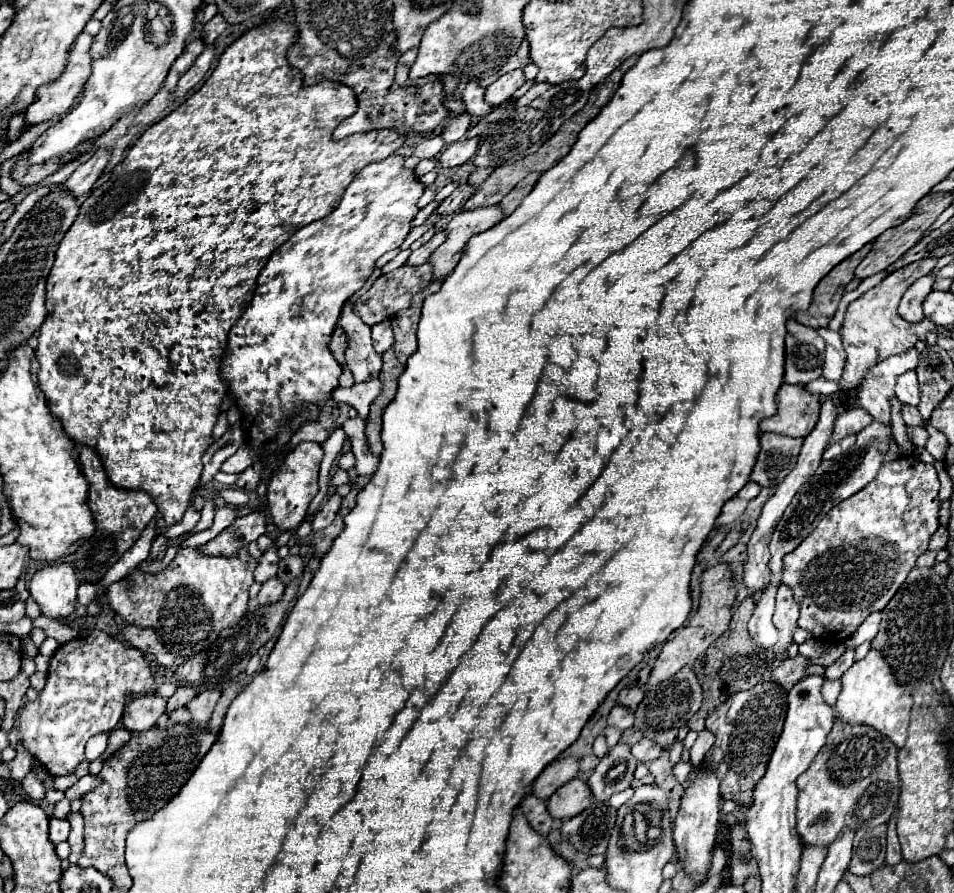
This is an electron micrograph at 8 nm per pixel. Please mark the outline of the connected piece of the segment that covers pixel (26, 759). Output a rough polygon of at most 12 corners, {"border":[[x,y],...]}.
{"border":[[18,744],[18,756],[8,764],[8,780],[20,784],[30,772],[32,756]]}

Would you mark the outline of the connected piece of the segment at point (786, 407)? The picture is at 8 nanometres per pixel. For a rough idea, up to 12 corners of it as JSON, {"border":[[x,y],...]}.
{"border":[[782,384],[776,414],[760,432],[804,438],[820,414],[820,396]]}

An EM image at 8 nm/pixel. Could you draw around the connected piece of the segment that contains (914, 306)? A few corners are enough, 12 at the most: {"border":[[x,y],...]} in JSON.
{"border":[[934,276],[918,278],[902,296],[898,312],[908,322],[924,318],[922,300]]}

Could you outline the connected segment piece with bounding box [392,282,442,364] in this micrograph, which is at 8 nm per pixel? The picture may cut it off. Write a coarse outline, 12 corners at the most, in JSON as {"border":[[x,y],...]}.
{"border":[[430,282],[408,310],[392,318],[392,350],[400,364],[416,352],[416,326],[426,296],[440,290]]}

